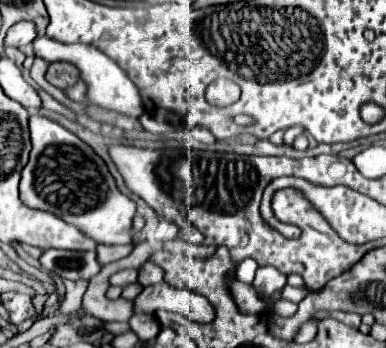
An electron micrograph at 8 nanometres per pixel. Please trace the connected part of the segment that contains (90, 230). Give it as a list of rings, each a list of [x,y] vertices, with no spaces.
[[[31,115],[29,129],[33,149],[29,163],[21,171],[21,201],[27,207],[55,213],[63,221],[85,231],[85,235],[97,243],[131,243],[131,227],[137,205],[117,189],[105,161],[85,141],[47,117]]]

